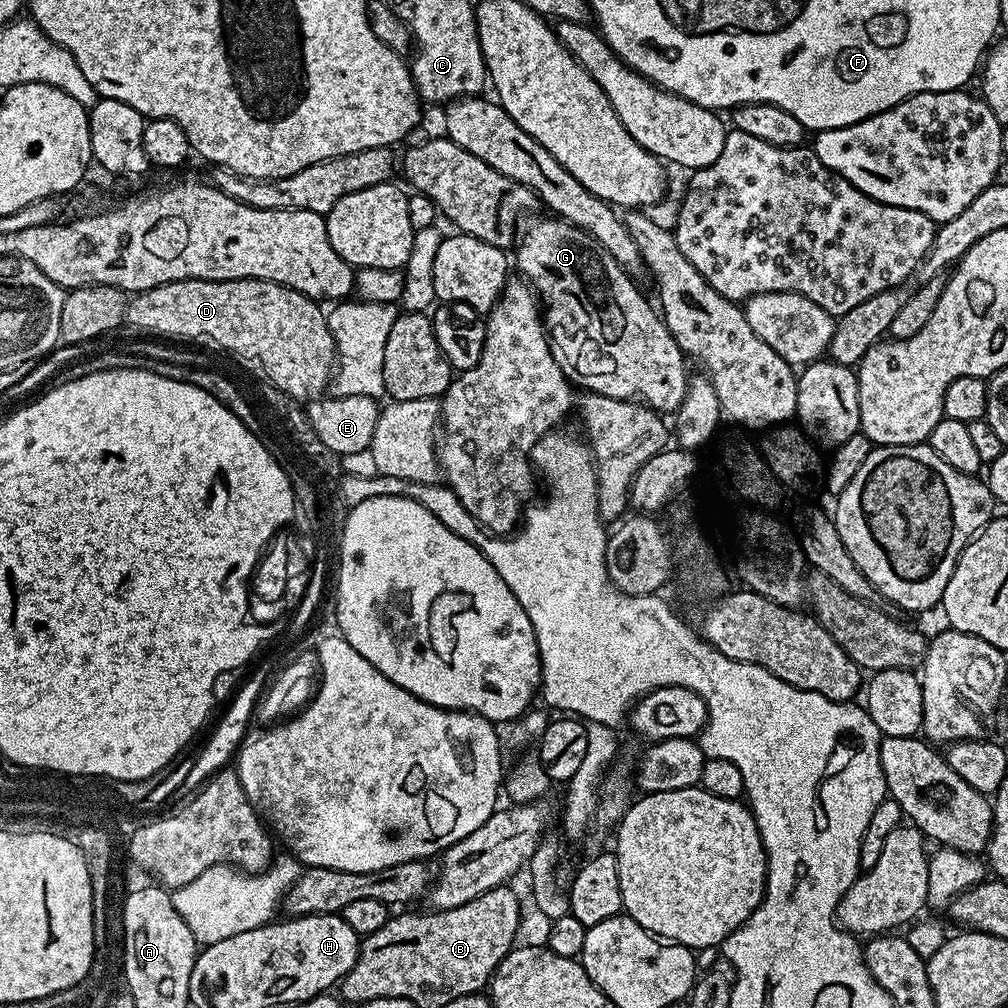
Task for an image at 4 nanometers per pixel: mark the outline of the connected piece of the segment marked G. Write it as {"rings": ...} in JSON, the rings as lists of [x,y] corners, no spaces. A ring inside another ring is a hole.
{"rings":[[[548,219],[552,220],[538,221],[525,236],[523,233],[519,237],[514,248],[514,264],[520,267],[519,275],[538,294],[539,303],[546,313],[554,362],[569,381],[580,383],[588,392],[615,400],[643,402],[661,414],[675,413],[688,389],[690,369],[684,365],[684,351],[664,325],[663,315],[654,307],[653,301],[651,304],[636,289],[632,281],[635,279],[594,237],[567,220]]]}

